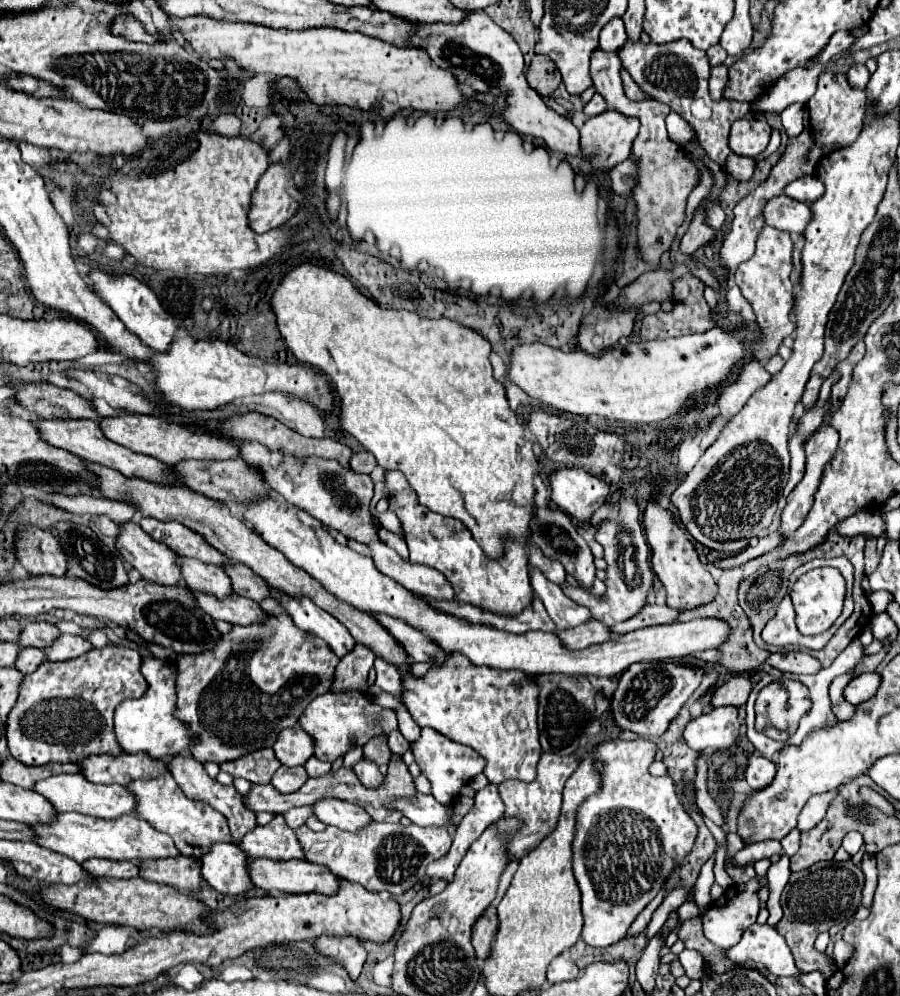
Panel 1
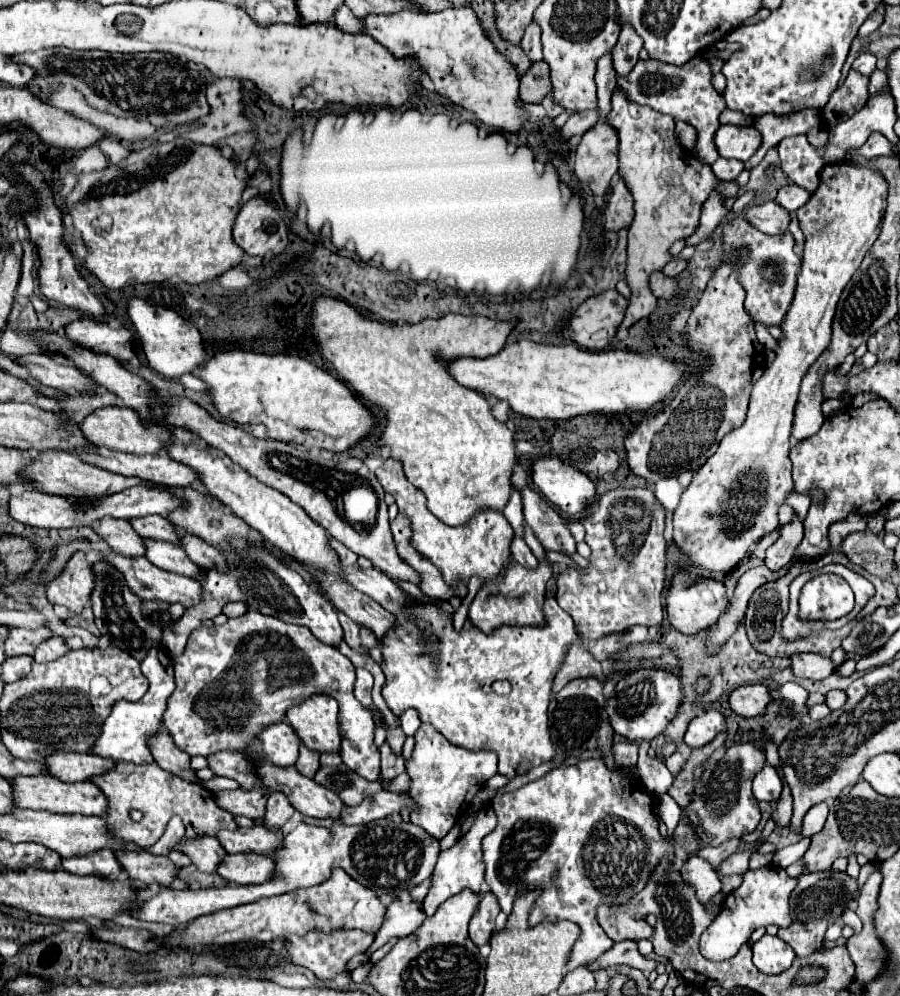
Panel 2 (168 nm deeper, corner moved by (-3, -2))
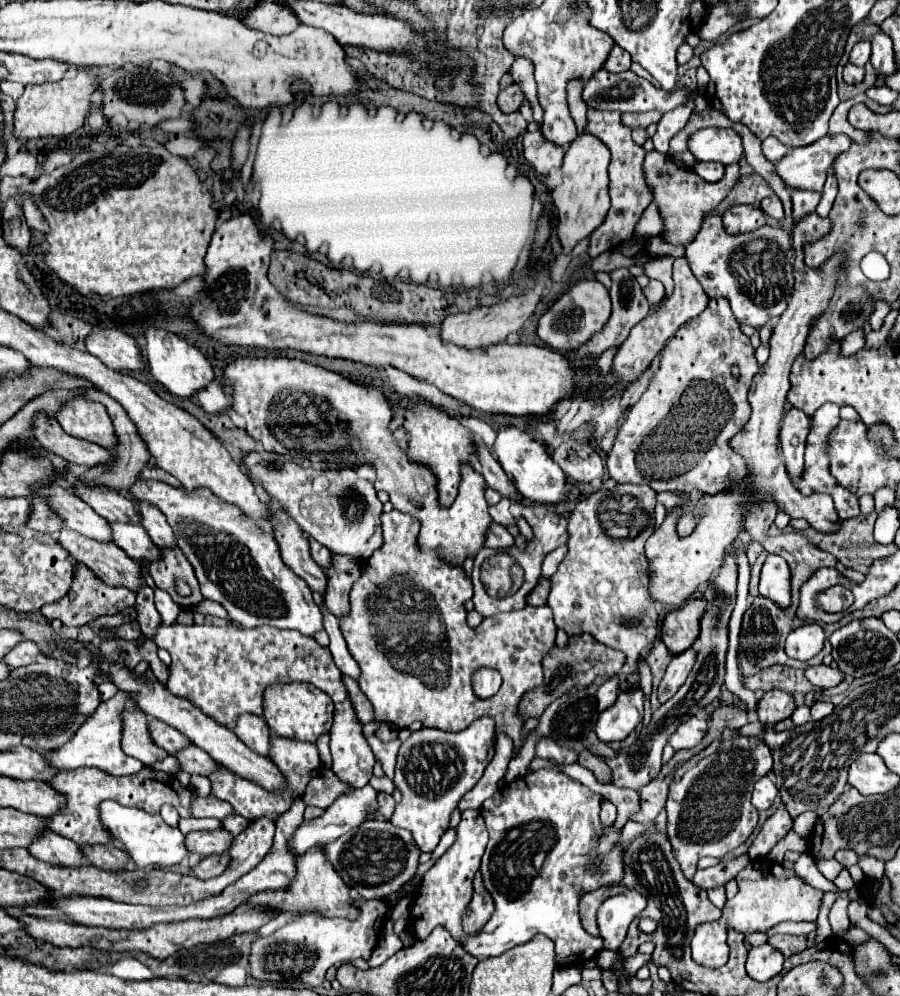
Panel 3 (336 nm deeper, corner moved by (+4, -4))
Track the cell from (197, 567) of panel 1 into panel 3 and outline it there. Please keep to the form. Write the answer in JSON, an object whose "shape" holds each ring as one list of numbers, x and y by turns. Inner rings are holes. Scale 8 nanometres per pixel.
{"shape":[[120,521,110,525,112,525,112,543,116,543,134,561,140,559,154,561,160,557,160,549,150,541,148,533,140,529,140,525,128,525]]}

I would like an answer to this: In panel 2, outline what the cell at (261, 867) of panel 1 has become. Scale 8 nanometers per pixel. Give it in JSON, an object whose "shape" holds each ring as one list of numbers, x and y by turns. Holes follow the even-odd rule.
{"shape":[[227,855,219,865,219,875,229,883,259,885,275,877,275,859,265,855]]}

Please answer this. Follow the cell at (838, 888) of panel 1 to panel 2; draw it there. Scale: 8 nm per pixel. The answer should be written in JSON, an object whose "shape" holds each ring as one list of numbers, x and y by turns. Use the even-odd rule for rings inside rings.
{"shape":[[819,871,819,873,803,873,797,877,795,891,791,893,791,919,793,923,785,929,779,929,777,937,785,939,797,957,807,957,815,951,823,949,825,931,841,919,847,909,847,899,855,899,859,891,857,879,847,875,845,871]]}

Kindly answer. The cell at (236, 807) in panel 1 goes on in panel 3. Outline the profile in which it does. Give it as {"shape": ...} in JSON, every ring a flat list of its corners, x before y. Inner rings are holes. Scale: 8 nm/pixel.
{"shape":[[136,707,124,709,122,749,124,749,124,753,142,761,144,765,152,765,154,761,162,761,168,755,168,753,164,753,164,749,154,745,154,741,148,735,146,715]]}

